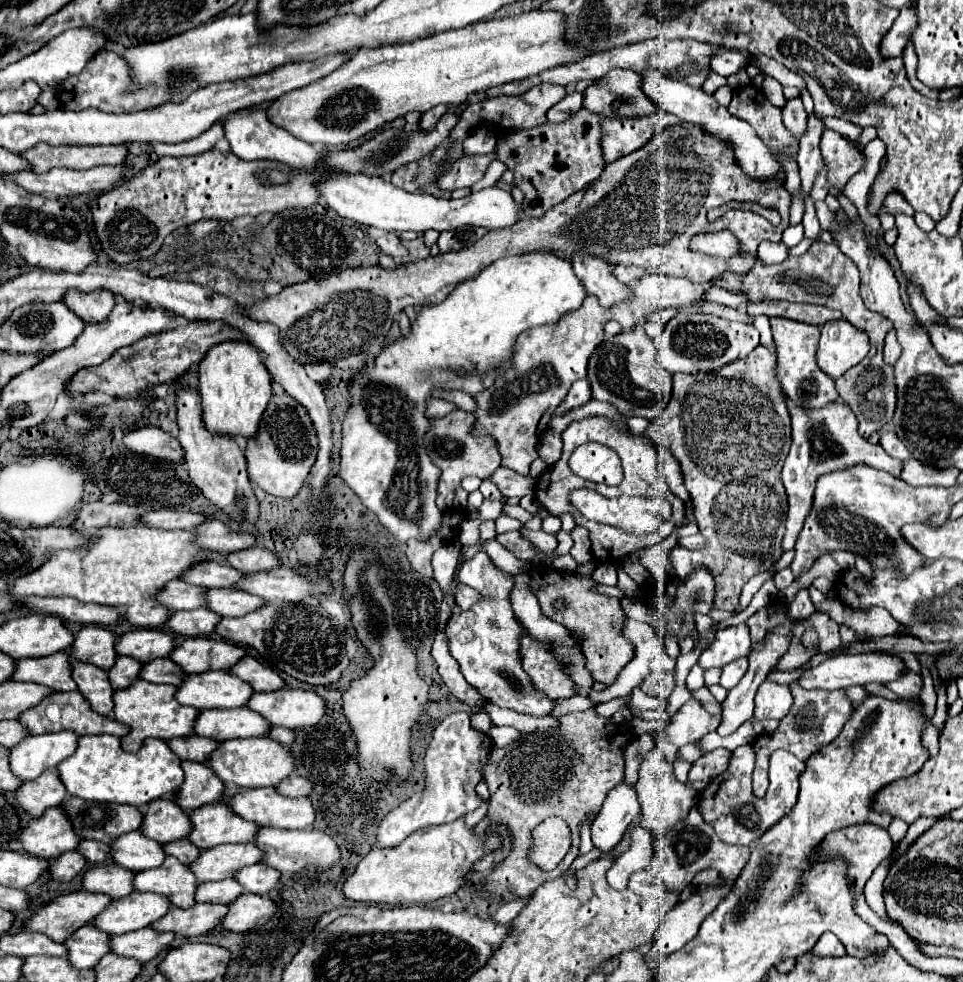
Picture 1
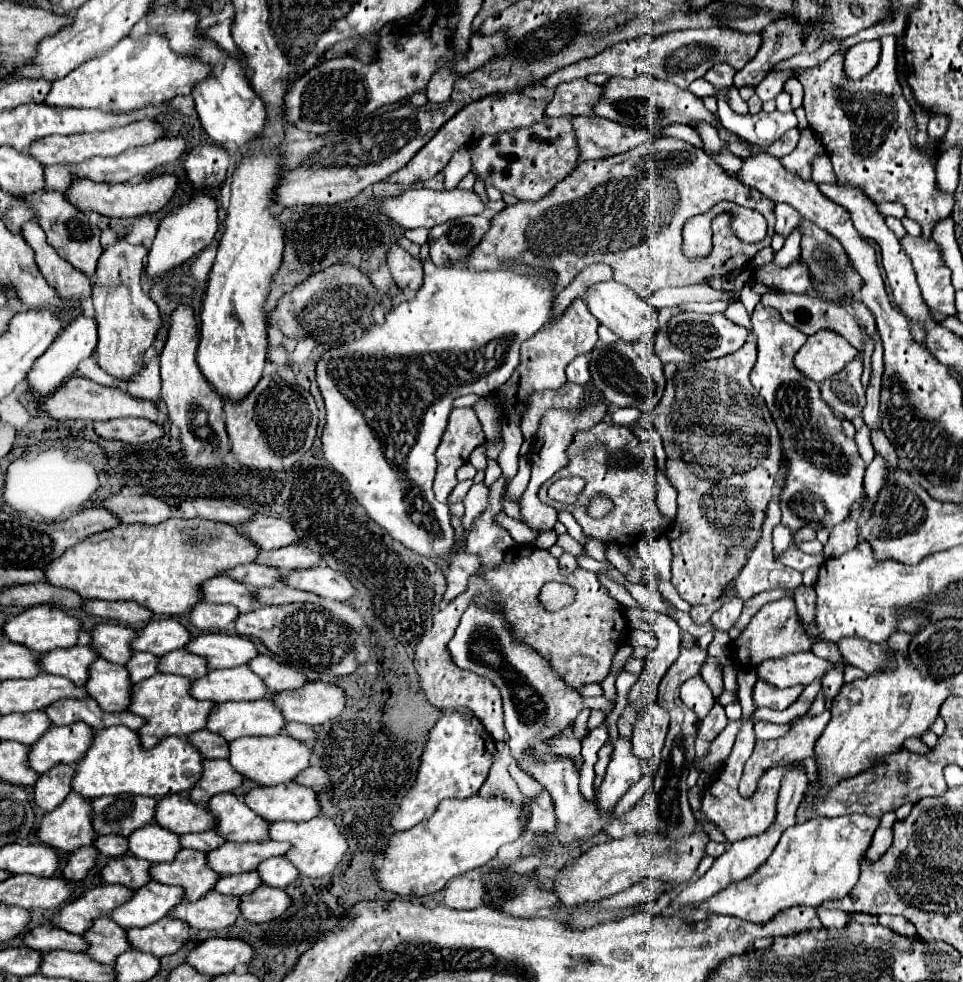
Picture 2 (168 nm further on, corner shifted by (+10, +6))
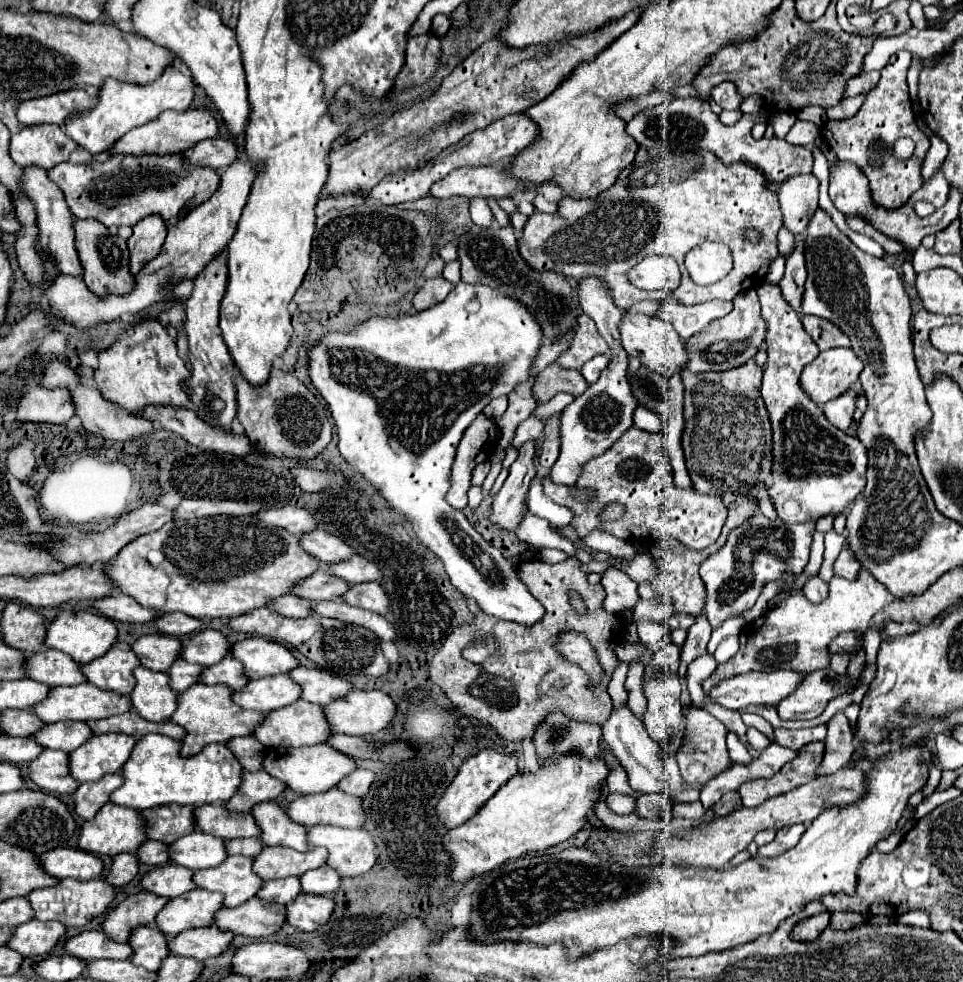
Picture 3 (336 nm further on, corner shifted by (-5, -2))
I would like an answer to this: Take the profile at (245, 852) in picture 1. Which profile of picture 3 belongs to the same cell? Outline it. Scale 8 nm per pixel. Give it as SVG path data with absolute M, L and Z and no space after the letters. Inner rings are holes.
M265 846L259 856L255 856L255 872L263 880L301 876L307 870L321 868L327 862L327 848L311 848L309 852L297 852L283 846Z

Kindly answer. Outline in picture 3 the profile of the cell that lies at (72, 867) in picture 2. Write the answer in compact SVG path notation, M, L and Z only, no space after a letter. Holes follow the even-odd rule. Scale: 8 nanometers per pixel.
M119 854L113 858L113 866L107 876L107 882L115 886L127 886L139 874L139 866L141 862L137 860L135 854Z

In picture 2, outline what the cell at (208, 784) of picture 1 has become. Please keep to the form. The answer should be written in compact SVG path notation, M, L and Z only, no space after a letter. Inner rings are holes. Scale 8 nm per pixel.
M204 760L202 776L188 792L196 804L206 804L214 794L232 792L242 782L242 776L228 764L228 760Z

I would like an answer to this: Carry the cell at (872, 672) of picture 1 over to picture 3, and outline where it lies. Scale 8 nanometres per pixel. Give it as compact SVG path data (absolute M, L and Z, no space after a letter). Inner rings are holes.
M745 672L721 680L707 694L715 704L727 710L743 710L749 704L777 704L803 680L797 672Z

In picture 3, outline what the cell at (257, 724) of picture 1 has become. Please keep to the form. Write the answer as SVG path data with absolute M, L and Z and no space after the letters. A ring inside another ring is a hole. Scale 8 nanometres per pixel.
M299 700L299 704L291 704L289 708L281 708L279 712L267 714L267 724L255 732L265 746L315 746L323 744L331 736L331 724L325 718L321 706ZM283 742L305 742L305 744L283 744Z

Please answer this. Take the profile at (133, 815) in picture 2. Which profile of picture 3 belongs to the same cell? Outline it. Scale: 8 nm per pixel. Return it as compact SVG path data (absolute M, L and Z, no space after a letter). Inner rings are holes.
M167 804L159 808L141 810L149 822L147 836L151 840L173 844L181 836L195 832L193 810L195 810L193 806L179 806L179 804Z

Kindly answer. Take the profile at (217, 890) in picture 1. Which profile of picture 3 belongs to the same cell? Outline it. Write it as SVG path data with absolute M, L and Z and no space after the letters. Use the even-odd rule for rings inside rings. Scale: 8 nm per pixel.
M297 876L283 880L269 880L263 884L263 892L259 892L261 900L275 900L277 904L289 904L301 894L301 882Z

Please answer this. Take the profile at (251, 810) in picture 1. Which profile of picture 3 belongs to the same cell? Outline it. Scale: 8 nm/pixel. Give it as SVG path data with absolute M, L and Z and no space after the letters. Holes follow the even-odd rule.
M333 788L331 792L301 796L287 808L291 820L311 828L317 824L329 824L339 828L361 828L365 822L365 812L361 798Z

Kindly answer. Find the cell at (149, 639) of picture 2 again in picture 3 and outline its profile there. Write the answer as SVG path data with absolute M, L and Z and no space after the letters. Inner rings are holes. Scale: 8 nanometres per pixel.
M205 628L183 640L183 660L203 666L213 666L231 654L233 644L219 630Z

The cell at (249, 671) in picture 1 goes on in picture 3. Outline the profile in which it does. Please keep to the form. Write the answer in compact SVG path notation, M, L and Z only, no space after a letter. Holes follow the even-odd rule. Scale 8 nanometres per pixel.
M299 666L289 676L303 688L301 698L307 702L319 704L319 706L327 706L353 690L351 682L341 680L339 676L333 676L333 674L329 674L325 670L317 670L317 668Z

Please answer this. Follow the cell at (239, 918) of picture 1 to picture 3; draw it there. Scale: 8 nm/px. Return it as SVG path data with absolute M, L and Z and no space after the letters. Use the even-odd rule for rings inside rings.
M303 894L295 900L295 904L287 904L287 924L303 932L313 932L321 924L329 922L333 910L335 902L329 896Z

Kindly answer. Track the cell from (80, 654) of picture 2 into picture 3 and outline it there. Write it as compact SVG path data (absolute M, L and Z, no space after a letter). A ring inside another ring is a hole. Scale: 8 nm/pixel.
M115 646L105 656L95 658L91 664L83 666L83 674L91 684L103 690L129 694L135 688L133 670L139 664L141 662L133 650L121 650Z

